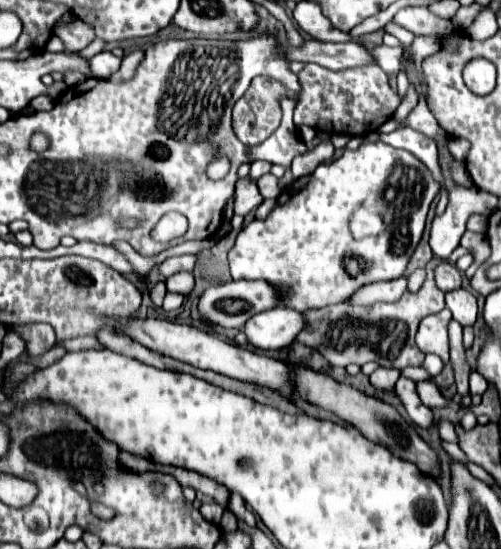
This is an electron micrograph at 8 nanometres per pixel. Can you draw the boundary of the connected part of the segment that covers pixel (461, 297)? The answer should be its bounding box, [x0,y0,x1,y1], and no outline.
[446,288,478,326]

